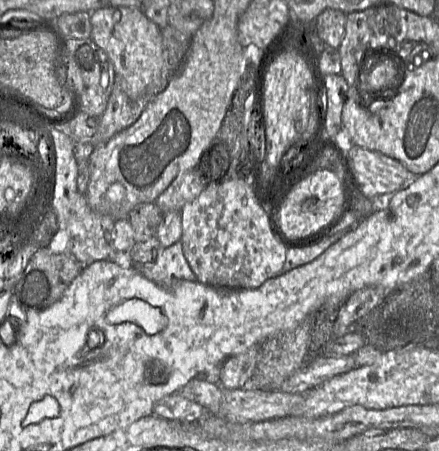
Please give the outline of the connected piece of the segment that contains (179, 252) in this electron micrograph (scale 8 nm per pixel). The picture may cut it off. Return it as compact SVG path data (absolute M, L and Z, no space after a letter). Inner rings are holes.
M181 242L163 248L157 259L152 263L136 264L129 252L116 252L114 261L122 268L139 271L148 280L163 289L170 289L178 281L197 281L183 253Z

